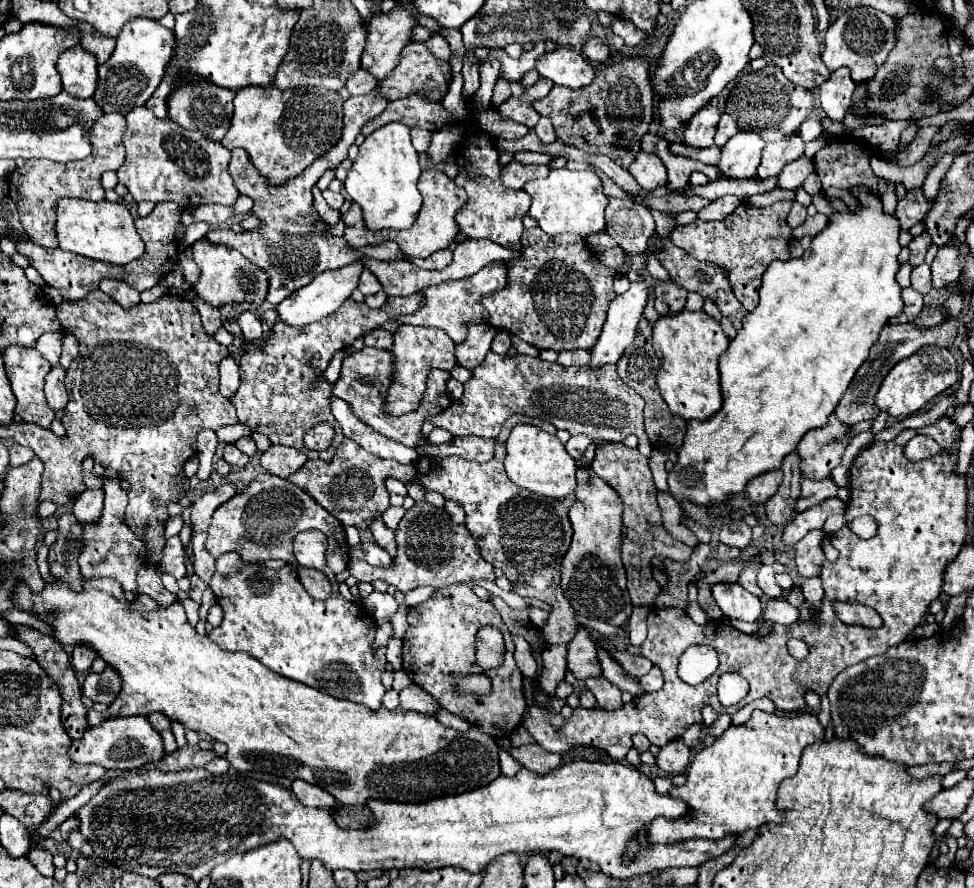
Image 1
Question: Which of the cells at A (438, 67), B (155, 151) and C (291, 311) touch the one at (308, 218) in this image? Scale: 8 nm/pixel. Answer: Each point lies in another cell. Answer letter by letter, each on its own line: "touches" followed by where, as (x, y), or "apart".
A: touches (382, 95)
B: touches (231, 175)
C: touches (338, 267)

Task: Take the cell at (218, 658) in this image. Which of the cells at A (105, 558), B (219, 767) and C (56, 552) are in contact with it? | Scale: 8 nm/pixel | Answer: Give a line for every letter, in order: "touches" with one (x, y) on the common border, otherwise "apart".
A: touches (107, 577)
B: touches (228, 762)
C: touches (70, 583)

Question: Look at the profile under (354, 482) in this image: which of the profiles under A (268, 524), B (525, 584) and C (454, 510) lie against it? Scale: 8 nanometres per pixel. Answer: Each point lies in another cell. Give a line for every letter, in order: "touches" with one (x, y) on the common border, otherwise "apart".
A: touches (316, 502)
B: touches (416, 472)
C: apart

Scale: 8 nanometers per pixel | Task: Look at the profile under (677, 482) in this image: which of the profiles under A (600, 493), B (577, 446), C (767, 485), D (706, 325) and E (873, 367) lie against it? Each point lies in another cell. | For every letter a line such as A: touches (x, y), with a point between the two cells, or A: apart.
A: apart
B: apart
C: touches (760, 475)
D: touches (720, 388)
E: touches (859, 366)

